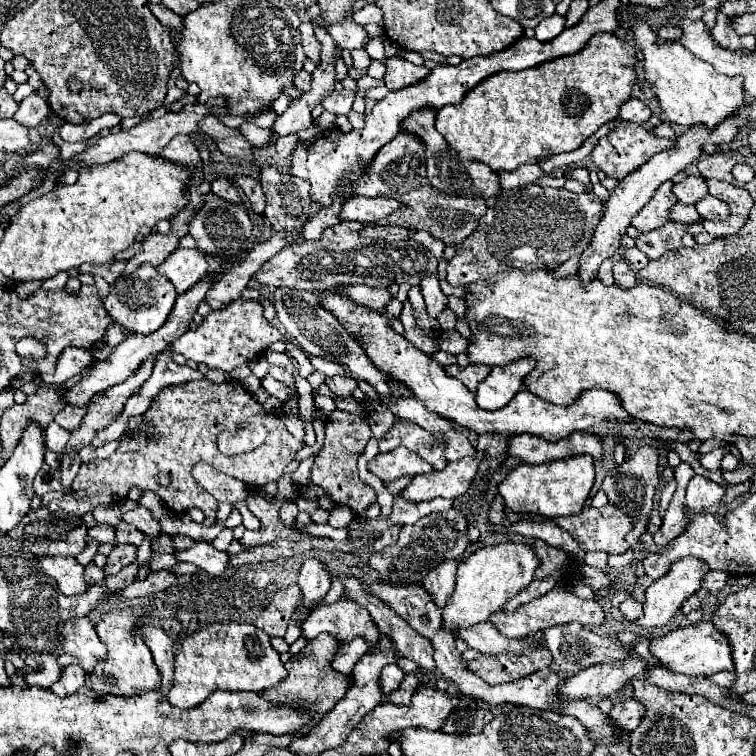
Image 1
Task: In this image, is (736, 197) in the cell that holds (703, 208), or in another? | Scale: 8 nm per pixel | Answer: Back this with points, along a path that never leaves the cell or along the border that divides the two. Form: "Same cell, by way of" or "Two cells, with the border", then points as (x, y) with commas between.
Two cells, with the border (703, 219), (724, 221), (730, 217), (730, 205), (709, 193)

